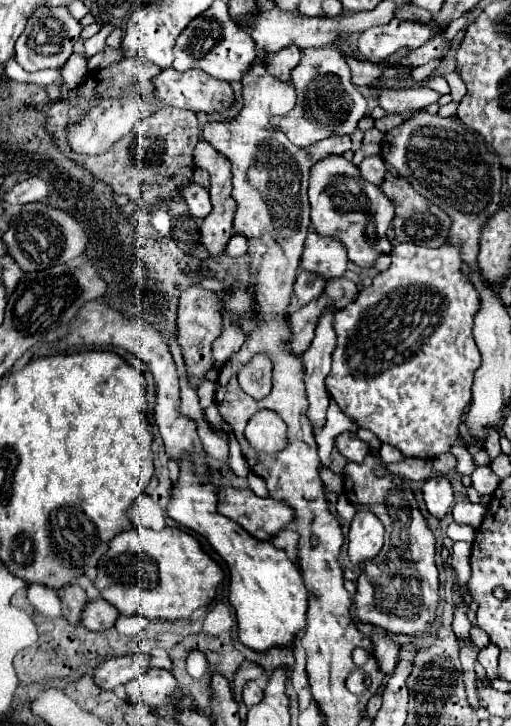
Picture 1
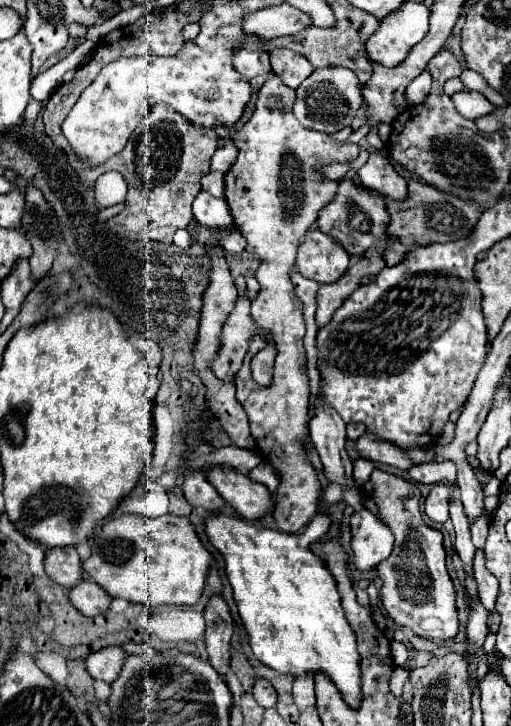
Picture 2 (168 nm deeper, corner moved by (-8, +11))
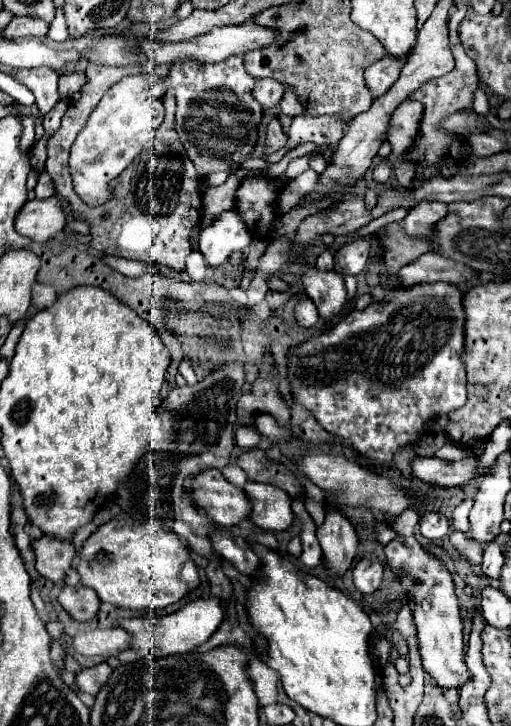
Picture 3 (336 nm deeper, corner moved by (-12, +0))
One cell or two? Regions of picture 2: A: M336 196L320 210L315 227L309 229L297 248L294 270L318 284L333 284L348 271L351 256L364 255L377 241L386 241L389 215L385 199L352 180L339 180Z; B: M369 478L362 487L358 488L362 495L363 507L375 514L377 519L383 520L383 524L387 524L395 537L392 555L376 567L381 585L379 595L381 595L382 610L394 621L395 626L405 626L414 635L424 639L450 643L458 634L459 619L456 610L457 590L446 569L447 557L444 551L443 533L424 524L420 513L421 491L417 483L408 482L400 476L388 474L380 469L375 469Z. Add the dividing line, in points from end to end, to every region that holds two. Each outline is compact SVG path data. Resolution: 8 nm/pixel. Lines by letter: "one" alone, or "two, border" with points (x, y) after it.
A: two, border (315, 226), (331, 237), (350, 256)
B: one

